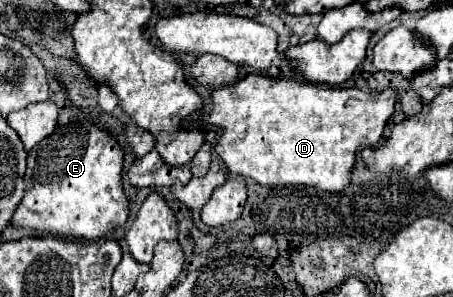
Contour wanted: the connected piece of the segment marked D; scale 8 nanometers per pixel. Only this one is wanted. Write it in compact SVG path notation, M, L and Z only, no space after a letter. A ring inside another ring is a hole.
M256 72L230 86L214 90L210 100L212 112L204 114L202 122L222 130L216 152L232 176L248 176L262 186L304 184L326 192L344 190L344 186L350 182L356 150L374 146L384 132L386 120L394 112L394 92L390 90L380 94L366 94L358 88L330 88L308 82L300 84L296 80L268 78Z

